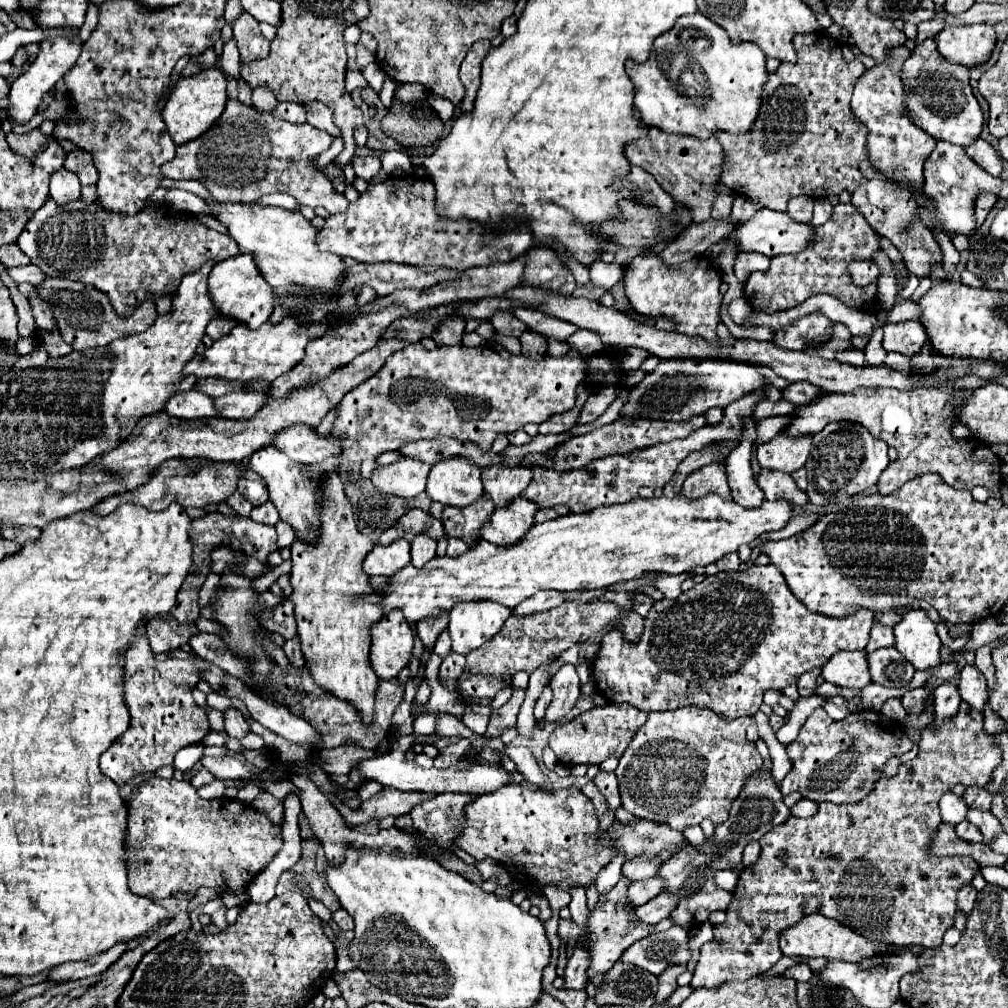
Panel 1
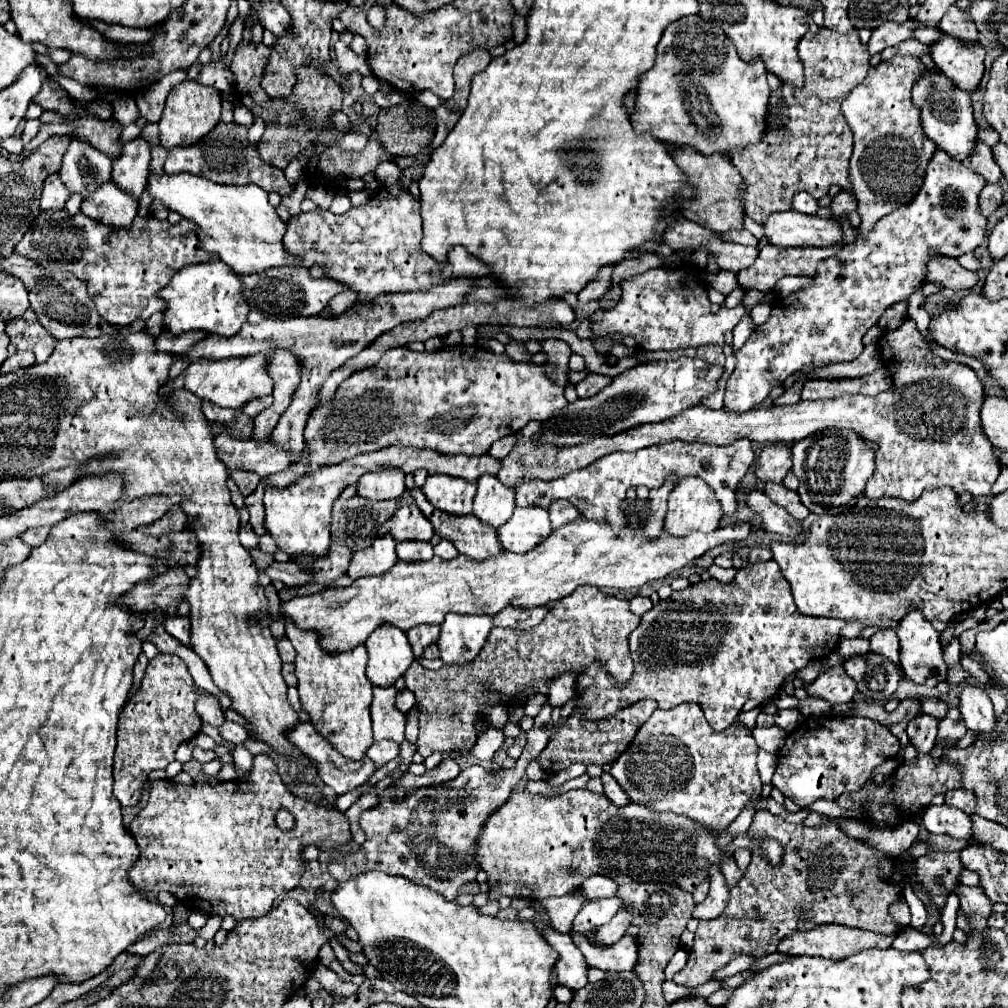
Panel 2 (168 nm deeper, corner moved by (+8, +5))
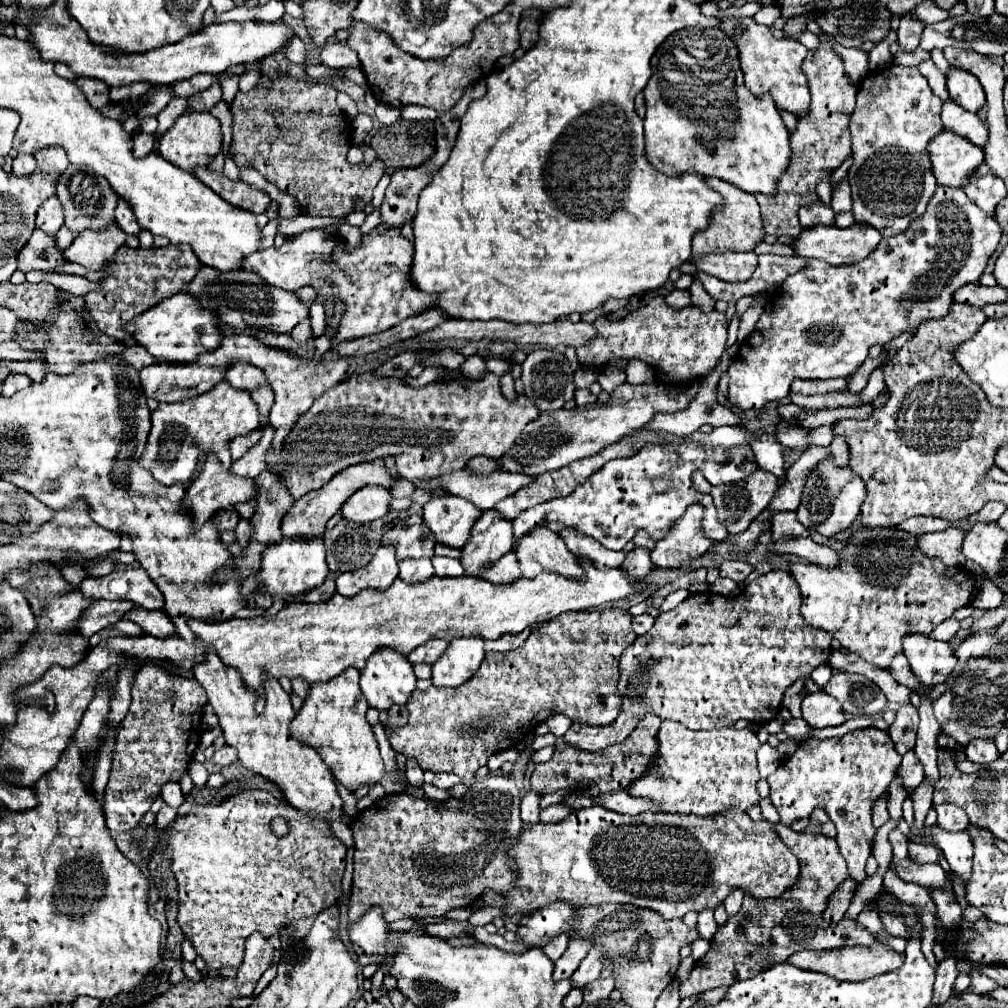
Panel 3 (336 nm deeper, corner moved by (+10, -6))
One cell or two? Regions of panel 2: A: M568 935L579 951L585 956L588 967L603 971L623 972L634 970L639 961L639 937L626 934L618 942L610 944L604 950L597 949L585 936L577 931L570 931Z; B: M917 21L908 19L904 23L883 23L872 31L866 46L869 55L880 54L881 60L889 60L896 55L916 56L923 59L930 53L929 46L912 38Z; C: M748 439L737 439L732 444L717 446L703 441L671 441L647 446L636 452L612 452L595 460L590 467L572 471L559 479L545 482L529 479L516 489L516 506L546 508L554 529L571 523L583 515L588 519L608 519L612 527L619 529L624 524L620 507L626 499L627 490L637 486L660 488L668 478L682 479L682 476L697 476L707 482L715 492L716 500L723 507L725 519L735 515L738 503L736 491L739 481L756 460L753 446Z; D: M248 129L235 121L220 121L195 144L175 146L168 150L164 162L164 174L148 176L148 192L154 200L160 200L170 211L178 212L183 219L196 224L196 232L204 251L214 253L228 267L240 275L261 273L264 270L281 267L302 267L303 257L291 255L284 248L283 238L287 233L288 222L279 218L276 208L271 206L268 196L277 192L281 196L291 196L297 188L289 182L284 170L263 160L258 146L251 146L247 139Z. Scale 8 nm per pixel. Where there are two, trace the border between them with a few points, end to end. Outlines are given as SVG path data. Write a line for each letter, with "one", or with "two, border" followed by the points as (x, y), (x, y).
A: one
B: two, border (911, 38), (909, 37), (896, 44), (888, 45), (879, 53)
C: two, border (546, 509), (555, 499), (563, 498), (570, 501), (580, 514)
D: two, border (164, 173), (194, 173), (212, 181), (230, 185), (252, 183), (268, 193)

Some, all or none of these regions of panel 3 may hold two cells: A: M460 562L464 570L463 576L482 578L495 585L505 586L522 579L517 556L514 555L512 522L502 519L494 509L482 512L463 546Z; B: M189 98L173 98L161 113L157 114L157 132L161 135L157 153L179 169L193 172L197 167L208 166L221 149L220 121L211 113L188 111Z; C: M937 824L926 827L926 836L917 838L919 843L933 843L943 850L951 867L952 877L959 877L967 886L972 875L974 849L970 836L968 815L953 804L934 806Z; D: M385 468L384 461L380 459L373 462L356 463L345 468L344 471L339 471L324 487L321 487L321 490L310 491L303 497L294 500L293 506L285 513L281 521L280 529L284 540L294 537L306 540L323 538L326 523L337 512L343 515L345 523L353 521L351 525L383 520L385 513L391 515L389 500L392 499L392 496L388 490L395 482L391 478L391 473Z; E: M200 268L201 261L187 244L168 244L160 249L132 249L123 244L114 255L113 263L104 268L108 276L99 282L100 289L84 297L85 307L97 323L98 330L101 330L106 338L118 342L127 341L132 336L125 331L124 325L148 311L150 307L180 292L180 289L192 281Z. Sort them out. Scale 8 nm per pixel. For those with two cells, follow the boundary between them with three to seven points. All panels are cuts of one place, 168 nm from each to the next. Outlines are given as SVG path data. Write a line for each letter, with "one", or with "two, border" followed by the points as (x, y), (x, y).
A: two, border (513, 550), (509, 550), (487, 566), (482, 572), (482, 577)
B: two, border (186, 112), (183, 112), (161, 136)
C: two, border (935, 824), (949, 831), (968, 830)
D: two, border (388, 489), (375, 485), (363, 486), (337, 511)
E: one

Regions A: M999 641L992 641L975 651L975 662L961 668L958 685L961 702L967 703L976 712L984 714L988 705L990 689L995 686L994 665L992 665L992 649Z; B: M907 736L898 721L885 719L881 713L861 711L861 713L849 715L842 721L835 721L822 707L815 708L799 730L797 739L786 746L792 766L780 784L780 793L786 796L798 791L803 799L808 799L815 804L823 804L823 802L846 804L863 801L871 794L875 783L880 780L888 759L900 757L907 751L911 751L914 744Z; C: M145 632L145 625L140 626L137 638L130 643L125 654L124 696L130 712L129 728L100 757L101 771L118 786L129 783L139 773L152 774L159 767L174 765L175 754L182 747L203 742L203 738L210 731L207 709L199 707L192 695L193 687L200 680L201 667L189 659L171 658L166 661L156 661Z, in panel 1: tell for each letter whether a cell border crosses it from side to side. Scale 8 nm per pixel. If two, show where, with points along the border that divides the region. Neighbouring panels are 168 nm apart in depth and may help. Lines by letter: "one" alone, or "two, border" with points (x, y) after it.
A: two, border (974, 665), (984, 677), (989, 690)
B: one
C: one

